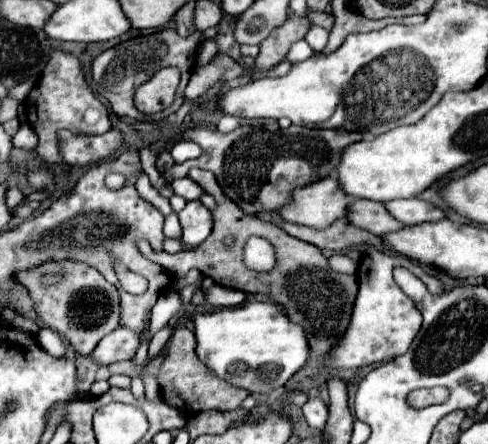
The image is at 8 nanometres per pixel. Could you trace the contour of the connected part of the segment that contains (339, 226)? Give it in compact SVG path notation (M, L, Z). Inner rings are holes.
M336 219L326 229L312 229L312 227L300 227L296 223L282 221L280 225L288 235L302 239L306 243L312 243L320 249L332 249L332 251L344 251L350 247L356 247L356 227L350 225L346 219Z

